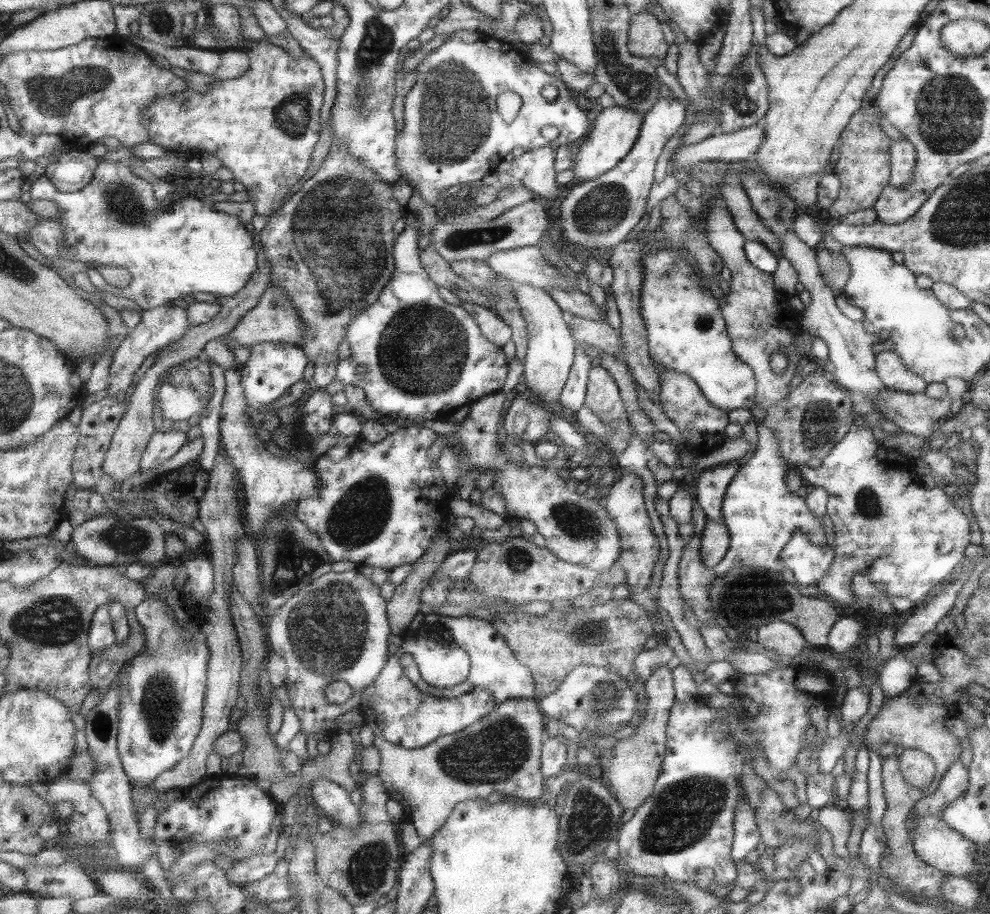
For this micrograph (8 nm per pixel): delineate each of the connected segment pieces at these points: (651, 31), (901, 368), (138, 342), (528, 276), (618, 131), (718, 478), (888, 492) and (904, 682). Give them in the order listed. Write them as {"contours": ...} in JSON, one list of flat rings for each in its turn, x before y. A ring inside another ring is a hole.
{"contours":[[[649,13,630,17,627,48,637,57,654,62,663,60,669,45,664,39,662,22]],[[891,351,880,352,876,356,875,371,880,382,890,390,904,393,923,393,927,382,908,370,900,356]],[[168,305,145,310,142,318,142,322,121,342,115,352,108,390,108,396,110,397,117,397,122,390,130,393,138,382,139,376,146,366,151,363,151,360,157,357,162,350,185,338,191,328,189,309,180,306]],[[538,245,492,253,484,262,494,273,511,284,531,284,546,292,550,292,552,287,562,287,568,291,577,290,563,280,556,268,546,263]],[[614,105,602,109,578,146,579,150,573,162,574,168,572,167,572,174,574,174,572,182,578,184,578,182,583,183,592,178,598,178,618,165,628,151,632,150,632,145,637,142,642,120,643,117,630,108,620,108,620,106]],[[747,456,741,460,731,460,723,464,704,469,696,486,696,500,706,514,708,521,723,522,722,502,726,493,726,488,732,482,736,471,746,460]],[[853,424,846,433,846,436,843,436,842,440,840,440,838,444,835,444,834,448,828,452,828,456,822,459,822,464,818,468,812,469,806,465,806,462,796,462,796,465,791,467,794,467,796,472,802,476,804,483,808,485,810,489,816,487,822,488,826,490,828,494,826,516,828,516,833,523,835,539,832,546,836,555,834,555,832,565,830,565,828,571,824,573,824,577,818,581,818,588,813,589,817,595,827,598,830,601,836,600,836,602,844,604,845,606,858,607,857,600,854,599,852,581,854,580,854,575,860,574,864,575,864,577,868,577,878,590,886,592,888,596,904,596,904,598,910,599,910,602,914,603,915,608,922,605,922,603,926,603,926,601,930,599,930,591,932,591,934,587,948,583,954,578,954,575,959,570,965,558,964,551,966,551,966,547,970,545,971,519,967,518,966,514,962,512,961,506,953,503,950,495,946,494,944,489,935,487,932,488,932,490,926,490,926,488,922,486,917,473,918,464,911,461,899,450,893,448,887,449,884,447,881,441,874,435,872,427,862,427]],[[905,651,890,655,877,678,884,691,884,702,907,690,916,676,916,666,906,660]]]}

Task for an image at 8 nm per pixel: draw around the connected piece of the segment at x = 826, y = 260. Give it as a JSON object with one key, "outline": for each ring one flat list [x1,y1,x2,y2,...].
{"outline":[[821,245,816,249,816,261,823,282,830,286,835,297,842,295,851,278,850,264,845,256,840,251,830,251]]}

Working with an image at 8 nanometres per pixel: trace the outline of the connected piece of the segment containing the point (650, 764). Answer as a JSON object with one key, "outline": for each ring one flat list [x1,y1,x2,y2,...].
{"outline":[[667,666,654,669,652,675,645,680,645,688,648,712,644,716,644,721,640,722,632,737,618,740,617,746,608,753,608,758,603,764,603,782,624,810,626,808,636,810,652,794,663,759,667,754,667,721,671,707,676,702,671,669]]}

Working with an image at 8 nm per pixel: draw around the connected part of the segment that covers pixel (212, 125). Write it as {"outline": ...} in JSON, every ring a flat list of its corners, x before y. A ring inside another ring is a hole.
{"outline":[[262,42,259,44,254,44,248,49,250,58,252,59,252,68,240,78,233,78,232,80,216,80,214,84,210,85,207,92,202,94,198,90,192,90,188,86,188,90,180,92,178,96,164,96,164,98,158,98,154,104,150,104,144,113,144,121,146,125,150,127,151,141,160,146,170,149,170,150,182,150,186,151,189,156,194,154,195,156,201,156,203,153,210,153,218,156,218,158,223,160,223,166,230,169,235,175,235,180,242,182,244,184,250,201,252,201,254,207,256,208,256,214,264,216,264,218,274,217,280,210,282,200,286,196,290,196,292,188,302,180,302,178,308,177,308,170,314,162,314,154,316,146,319,144,322,136,322,108,324,108,324,94,327,92,327,81,320,66,320,62,316,58,312,58,310,54,306,54,304,58,296,58,292,56,288,50,284,50,282,46,276,46,269,44,267,42]]}

